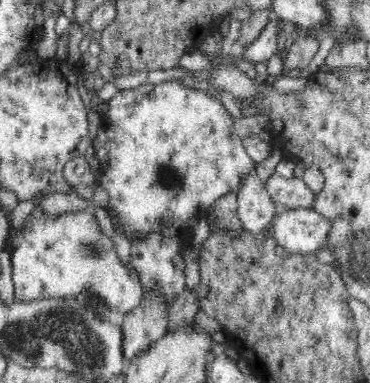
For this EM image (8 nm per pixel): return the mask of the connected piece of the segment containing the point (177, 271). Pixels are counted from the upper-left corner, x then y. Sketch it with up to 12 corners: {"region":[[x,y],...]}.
{"region":[[121,89],[92,140],[144,293],[256,170],[211,94]]}

